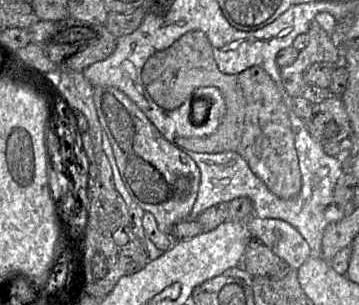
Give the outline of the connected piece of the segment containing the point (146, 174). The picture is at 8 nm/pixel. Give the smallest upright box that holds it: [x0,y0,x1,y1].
[93,86,200,235]

